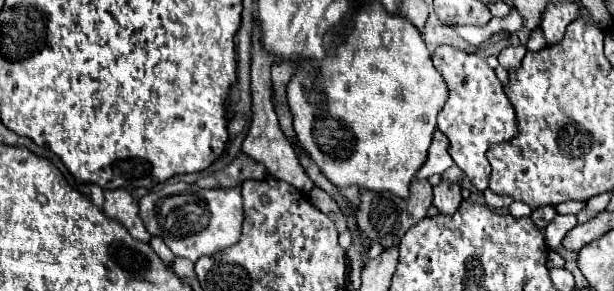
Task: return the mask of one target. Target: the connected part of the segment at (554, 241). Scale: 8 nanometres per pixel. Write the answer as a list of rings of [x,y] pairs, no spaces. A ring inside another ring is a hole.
[[[557,215],[547,227],[545,227],[545,241],[551,251],[559,251],[563,237],[577,225],[575,215]]]

